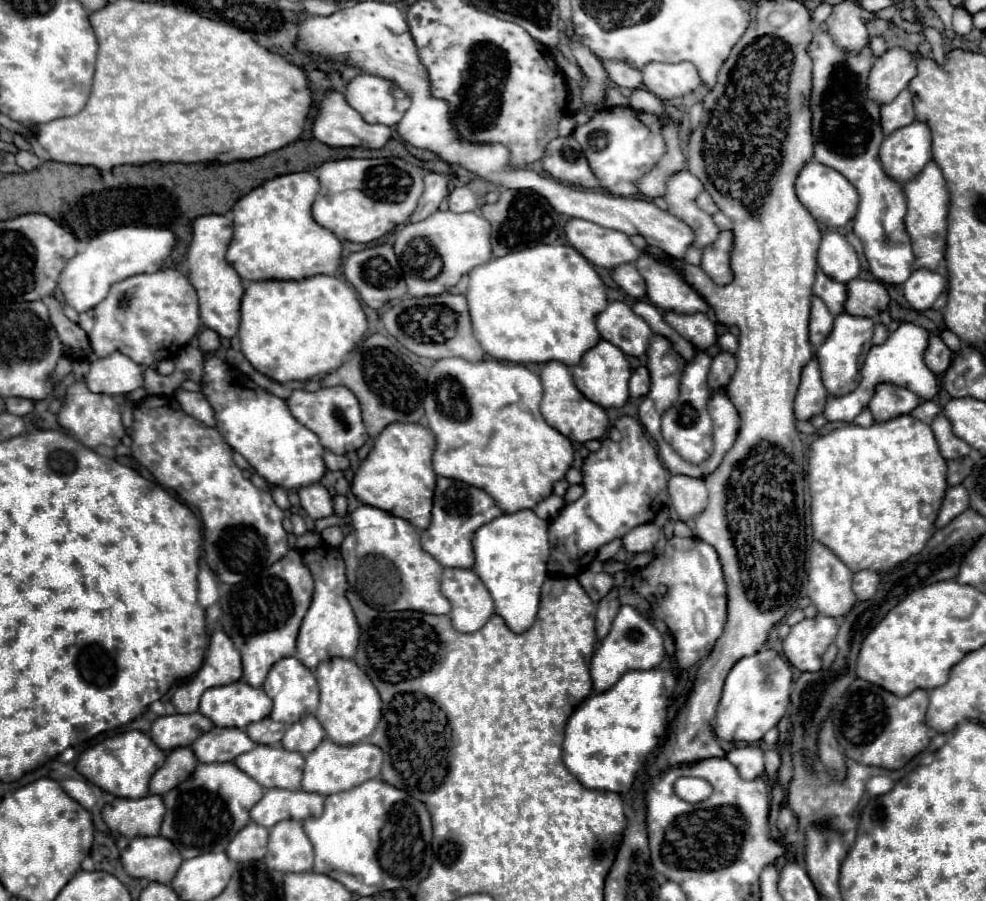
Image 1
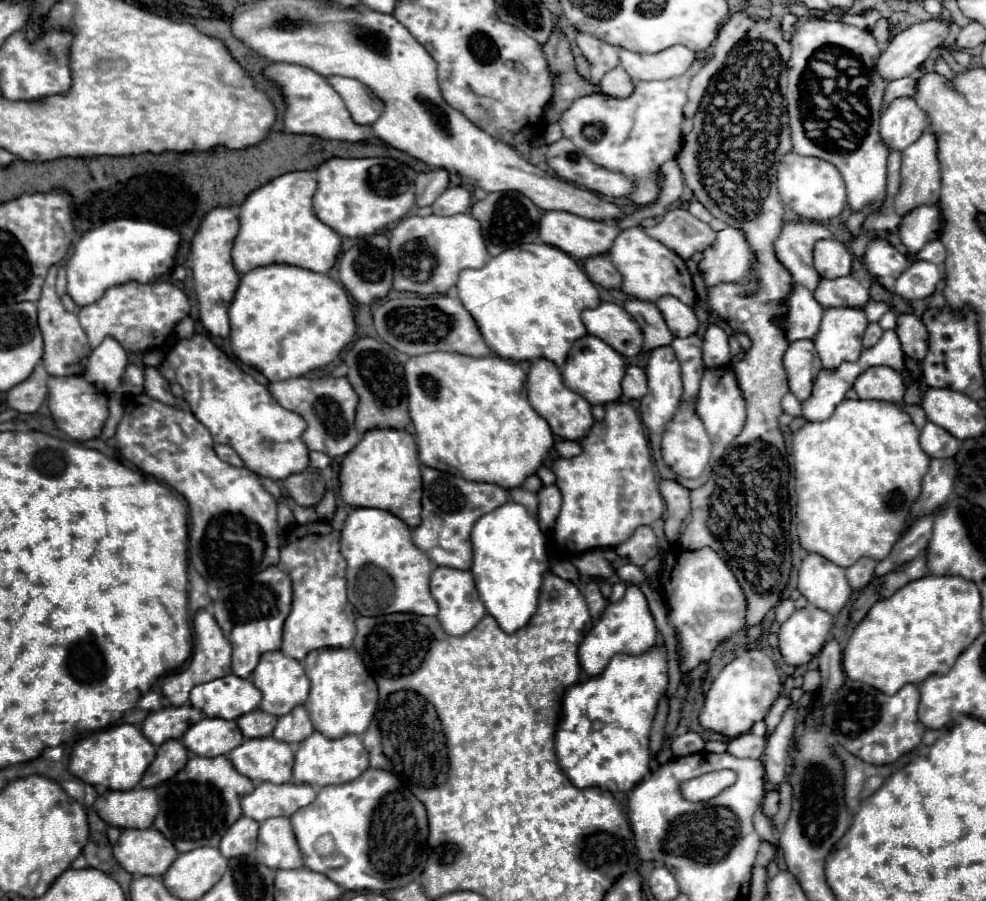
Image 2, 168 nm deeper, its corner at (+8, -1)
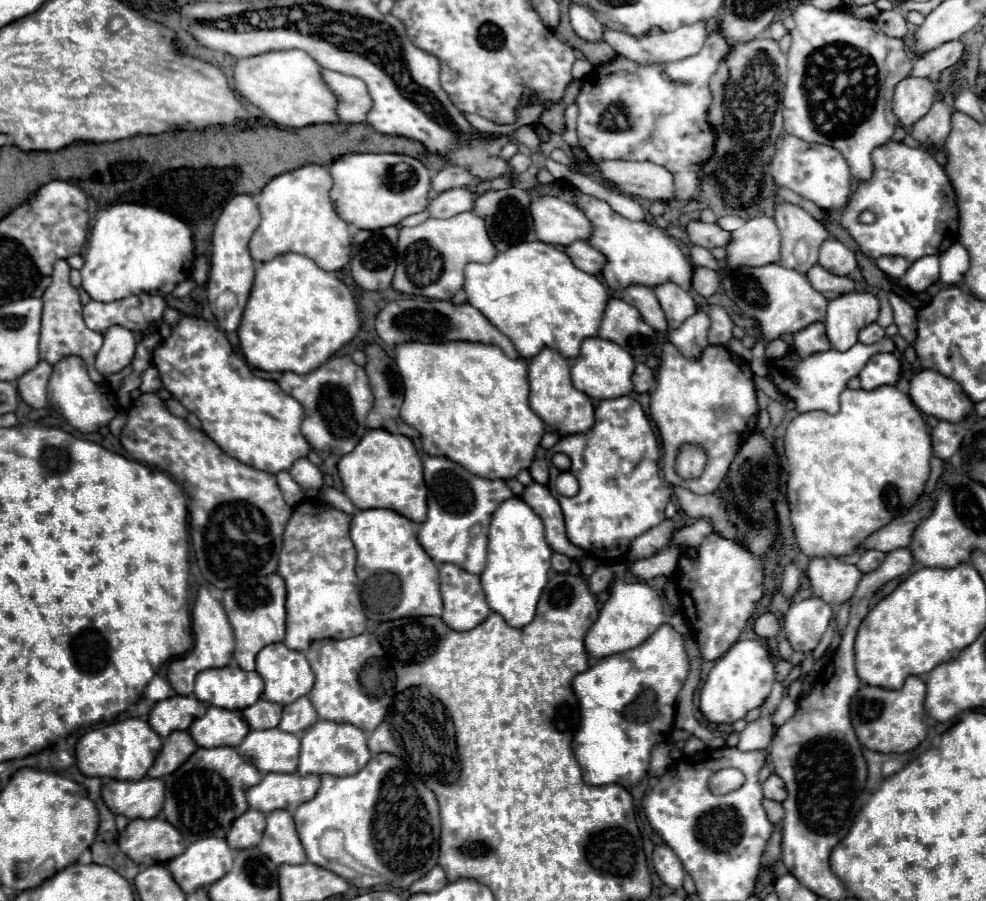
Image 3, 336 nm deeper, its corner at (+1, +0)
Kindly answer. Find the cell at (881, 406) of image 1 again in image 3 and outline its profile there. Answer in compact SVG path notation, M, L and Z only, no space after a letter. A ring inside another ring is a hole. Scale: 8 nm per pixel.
M874 354L858 374L862 388L872 390L880 384L896 384L900 378L900 362L894 354Z

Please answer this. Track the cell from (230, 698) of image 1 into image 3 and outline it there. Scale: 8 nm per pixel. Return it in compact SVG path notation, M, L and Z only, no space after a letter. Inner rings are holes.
M238 664L208 668L196 676L194 696L206 704L244 710L264 692L264 682L256 672L246 672Z

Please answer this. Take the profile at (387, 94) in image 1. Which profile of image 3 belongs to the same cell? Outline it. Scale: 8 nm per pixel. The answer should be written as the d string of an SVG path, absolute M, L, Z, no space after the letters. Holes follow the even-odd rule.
M320 70L320 76L326 82L326 86L336 94L338 118L346 124L366 122L368 108L372 106L366 84L360 78L346 76L332 70Z

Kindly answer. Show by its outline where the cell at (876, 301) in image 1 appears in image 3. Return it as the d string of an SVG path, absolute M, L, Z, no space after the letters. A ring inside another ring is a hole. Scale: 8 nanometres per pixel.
M814 264L806 272L806 278L828 300L832 300L832 296L840 296L840 292L852 292L852 288L856 288L854 280L844 278L844 276L836 276L832 272L828 272L826 268L820 268L820 264Z

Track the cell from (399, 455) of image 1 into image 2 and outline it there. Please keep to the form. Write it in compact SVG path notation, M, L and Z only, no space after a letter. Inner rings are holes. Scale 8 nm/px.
M371 429L363 435L361 443L349 451L341 463L339 471L341 483L341 499L351 507L377 507L393 513L395 517L403 519L409 527L417 527L421 523L421 463L417 457L417 443L415 437L405 429Z

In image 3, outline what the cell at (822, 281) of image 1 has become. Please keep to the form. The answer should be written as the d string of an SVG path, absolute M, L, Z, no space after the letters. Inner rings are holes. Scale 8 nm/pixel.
M776 204L774 222L782 234L782 262L802 274L816 264L820 244L830 238L828 230L796 204Z

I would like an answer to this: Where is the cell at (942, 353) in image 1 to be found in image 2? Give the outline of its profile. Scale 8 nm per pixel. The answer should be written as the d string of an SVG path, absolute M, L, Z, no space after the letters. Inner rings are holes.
M899 315L897 333L901 337L905 355L915 361L923 361L929 351L929 333L923 321L915 315Z

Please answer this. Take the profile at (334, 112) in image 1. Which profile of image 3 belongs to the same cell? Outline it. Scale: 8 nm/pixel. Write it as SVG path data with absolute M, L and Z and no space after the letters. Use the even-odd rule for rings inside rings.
M278 50L240 58L234 64L232 78L236 94L262 110L262 114L278 126L302 128L338 120L336 100L332 100L332 92L320 84L320 66L302 50Z

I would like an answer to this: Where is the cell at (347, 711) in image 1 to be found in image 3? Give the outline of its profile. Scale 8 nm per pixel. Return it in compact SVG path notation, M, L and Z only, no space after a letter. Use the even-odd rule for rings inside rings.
M366 632L346 640L314 640L306 658L316 674L308 698L322 720L348 720L364 732L372 732L384 720L394 696L396 674L388 666L376 634Z

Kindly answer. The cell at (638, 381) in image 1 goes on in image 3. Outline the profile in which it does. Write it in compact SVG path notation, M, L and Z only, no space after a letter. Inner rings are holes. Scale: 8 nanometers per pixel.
M638 364L632 376L636 392L650 392L654 386L654 372L646 364Z

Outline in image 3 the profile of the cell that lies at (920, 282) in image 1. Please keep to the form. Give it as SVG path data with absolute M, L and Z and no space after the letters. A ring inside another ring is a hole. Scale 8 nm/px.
M924 256L916 260L904 274L904 284L914 292L924 292L928 286L938 282L940 264L938 256Z

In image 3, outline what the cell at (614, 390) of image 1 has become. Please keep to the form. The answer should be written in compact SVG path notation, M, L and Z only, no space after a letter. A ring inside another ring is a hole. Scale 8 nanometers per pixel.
M594 336L582 340L580 354L572 366L572 384L574 388L578 388L580 392L588 394L594 400L620 398L632 392L632 372L634 372L634 360L624 348L620 348L610 340Z

